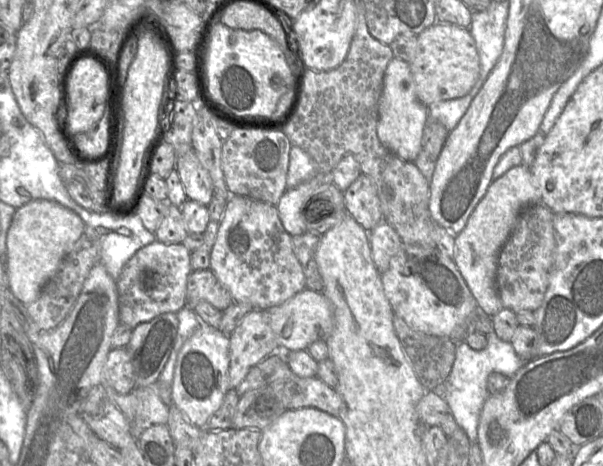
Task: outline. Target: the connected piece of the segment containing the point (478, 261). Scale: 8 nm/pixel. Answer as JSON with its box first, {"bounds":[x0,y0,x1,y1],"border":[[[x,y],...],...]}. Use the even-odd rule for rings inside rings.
{"bounds":[453,164,541,317],"border":[[[524,164],[515,166],[491,182],[470,214],[466,226],[454,238],[453,260],[478,305],[490,317],[503,308],[496,287],[499,253],[511,235],[522,209],[533,204],[541,204],[541,193],[535,186],[530,168]]]}

